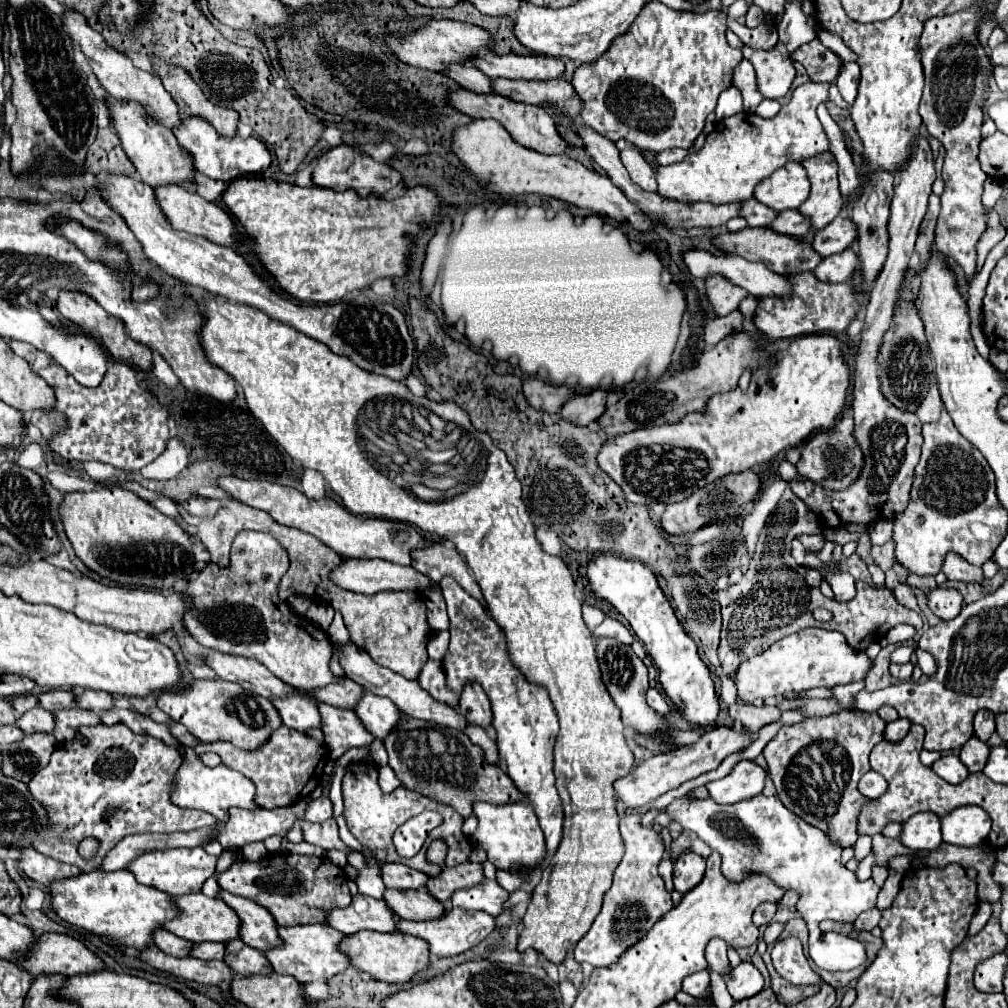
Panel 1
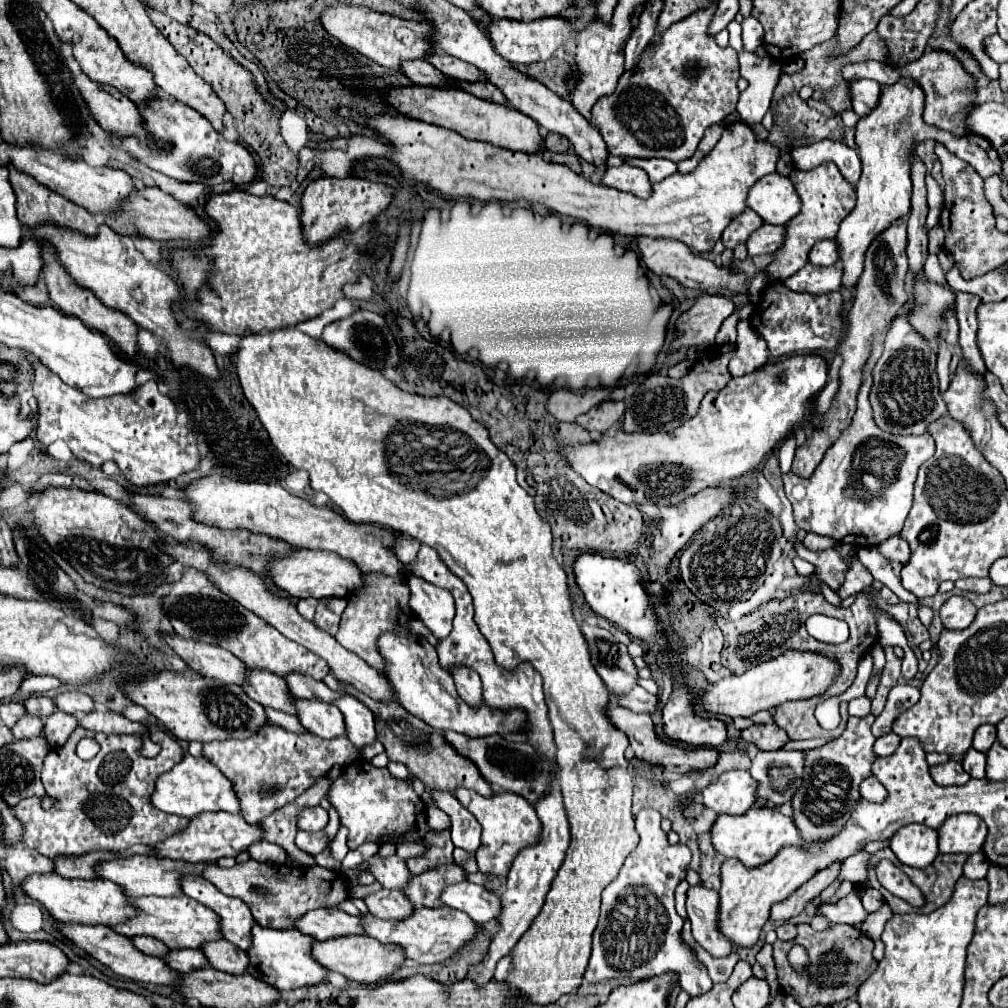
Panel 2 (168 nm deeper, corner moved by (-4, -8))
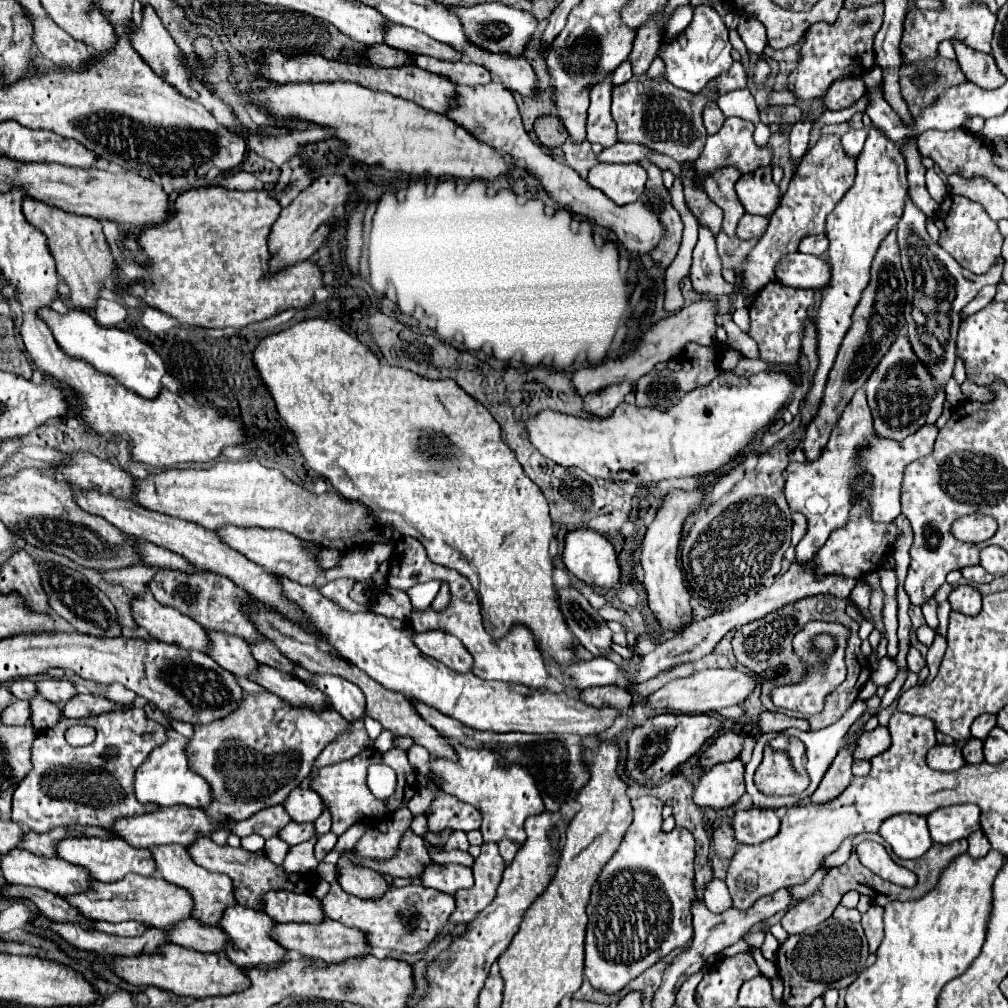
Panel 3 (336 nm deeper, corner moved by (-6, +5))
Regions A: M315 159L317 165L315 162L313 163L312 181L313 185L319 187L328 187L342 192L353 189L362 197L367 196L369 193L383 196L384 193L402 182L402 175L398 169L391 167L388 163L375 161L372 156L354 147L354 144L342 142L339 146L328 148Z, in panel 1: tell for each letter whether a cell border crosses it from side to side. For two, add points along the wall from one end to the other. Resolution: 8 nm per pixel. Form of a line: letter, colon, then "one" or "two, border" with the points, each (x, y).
A: one

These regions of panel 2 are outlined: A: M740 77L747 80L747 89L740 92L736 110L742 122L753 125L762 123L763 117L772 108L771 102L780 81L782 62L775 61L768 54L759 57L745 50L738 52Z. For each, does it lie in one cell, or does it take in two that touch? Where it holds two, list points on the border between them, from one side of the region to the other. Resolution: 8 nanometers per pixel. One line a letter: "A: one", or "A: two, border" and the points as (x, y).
A: one

